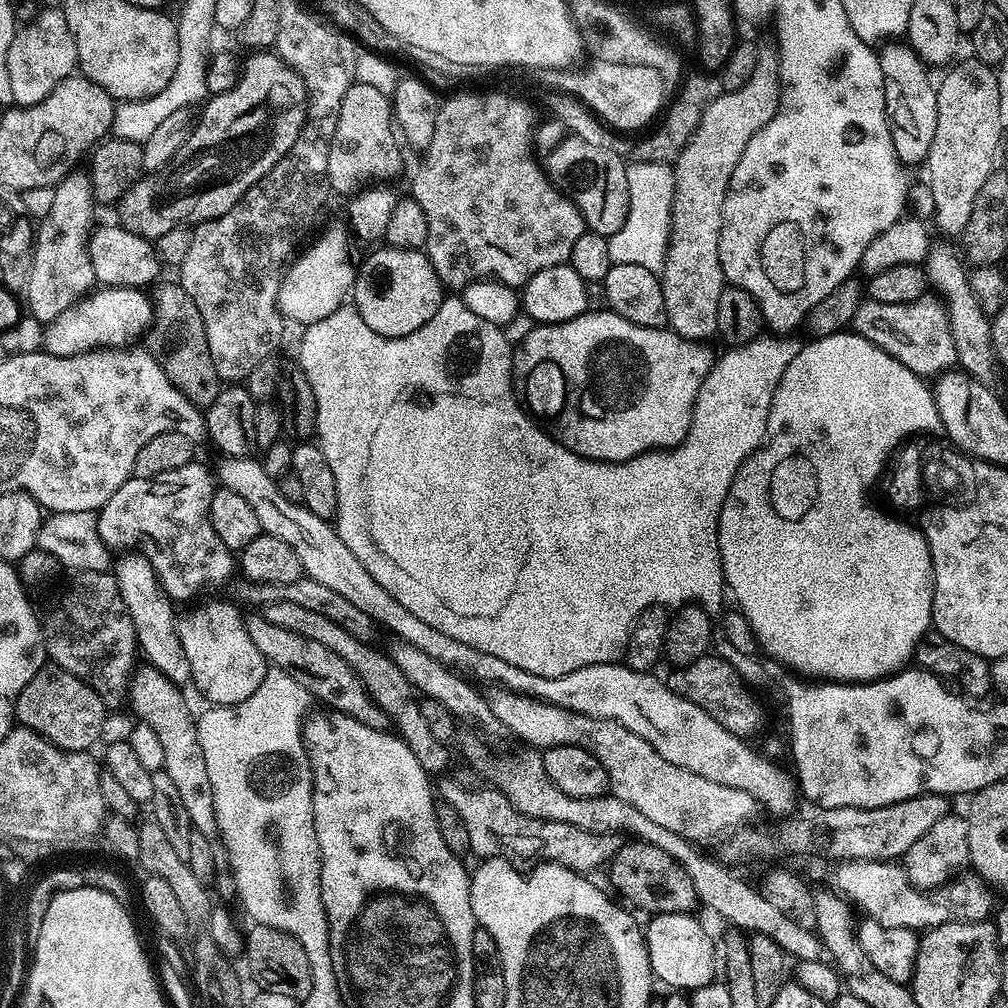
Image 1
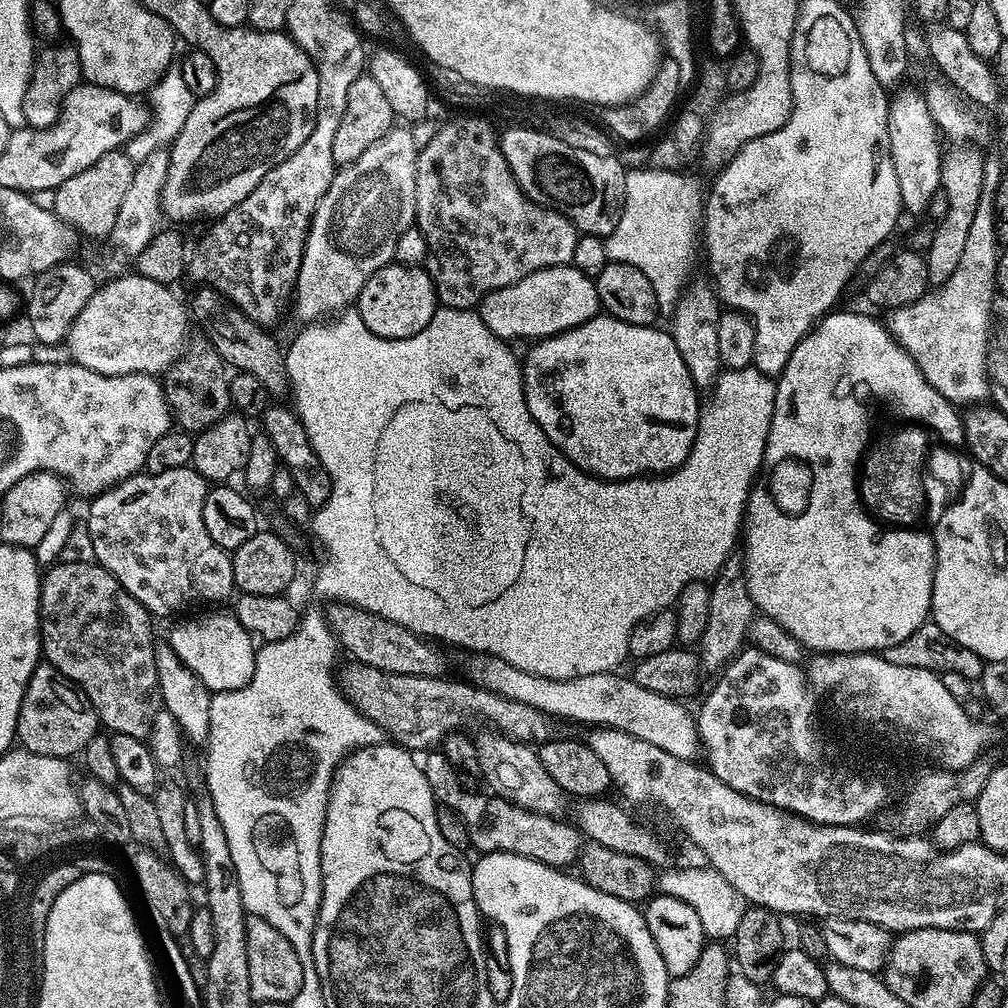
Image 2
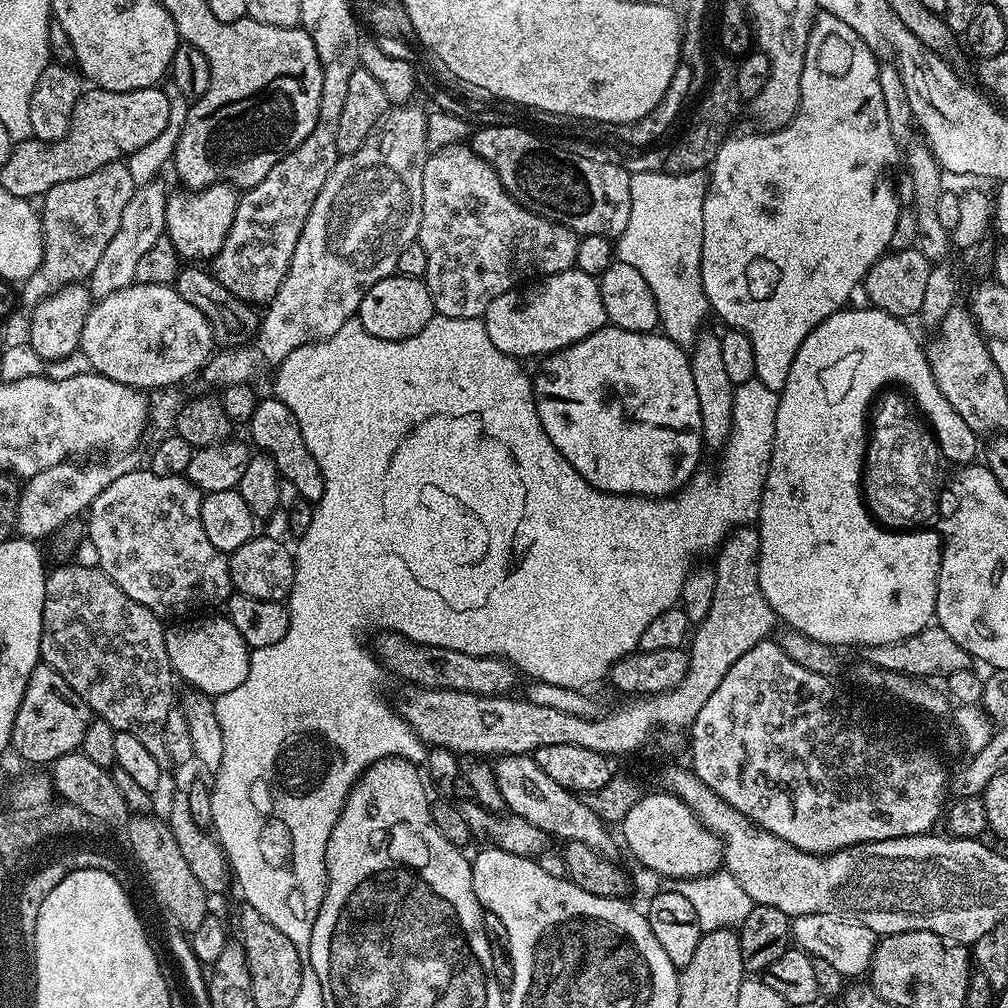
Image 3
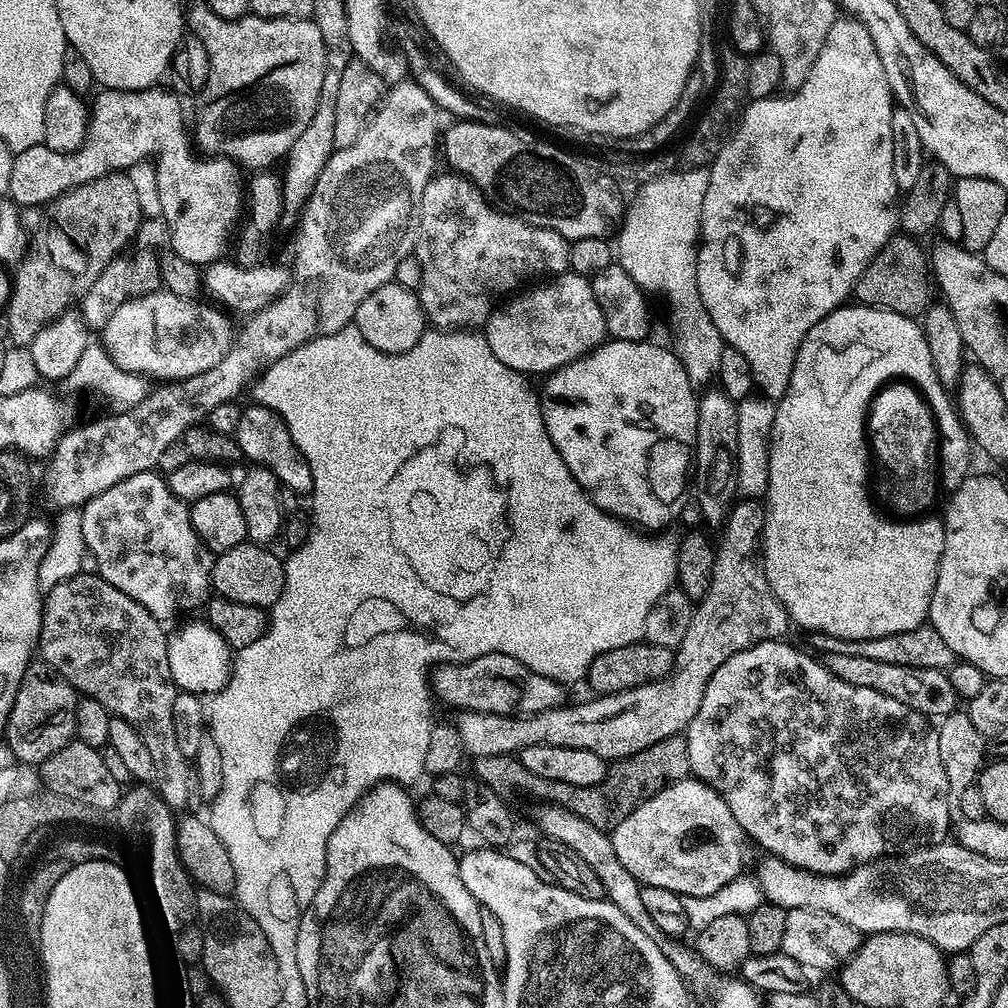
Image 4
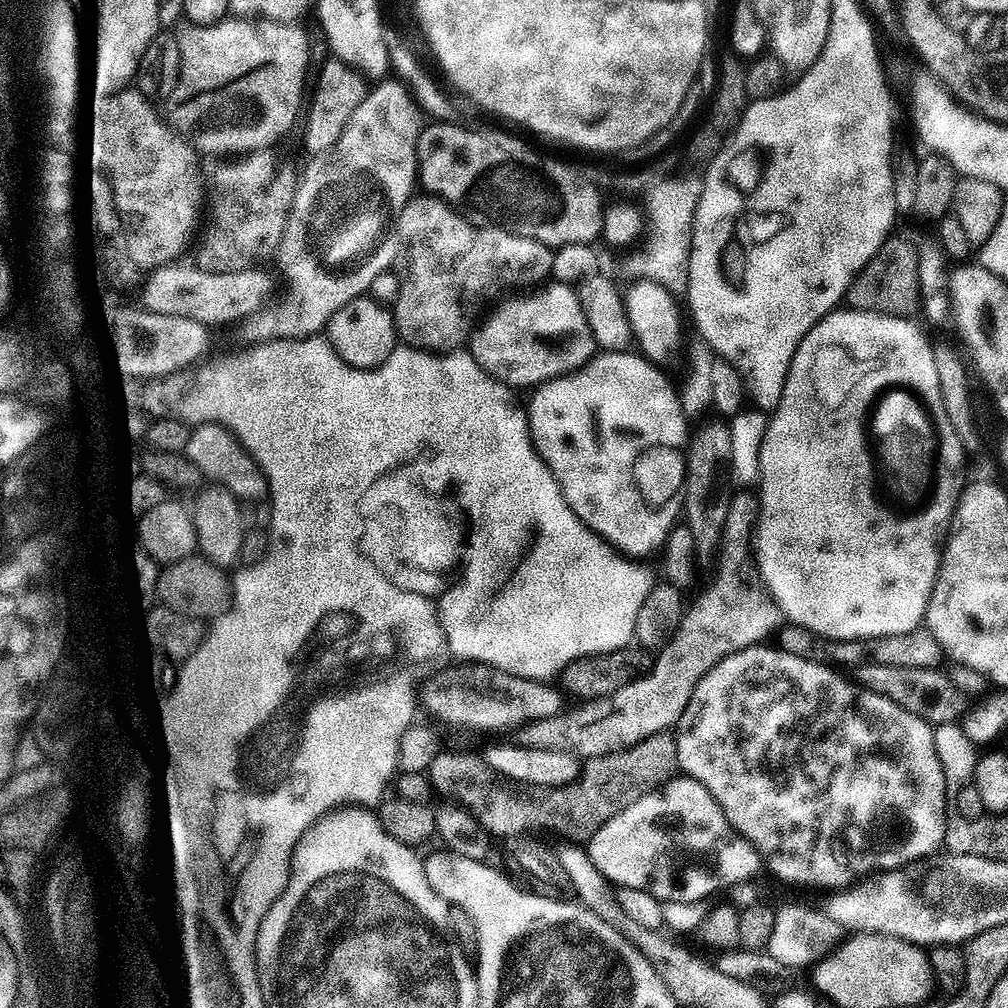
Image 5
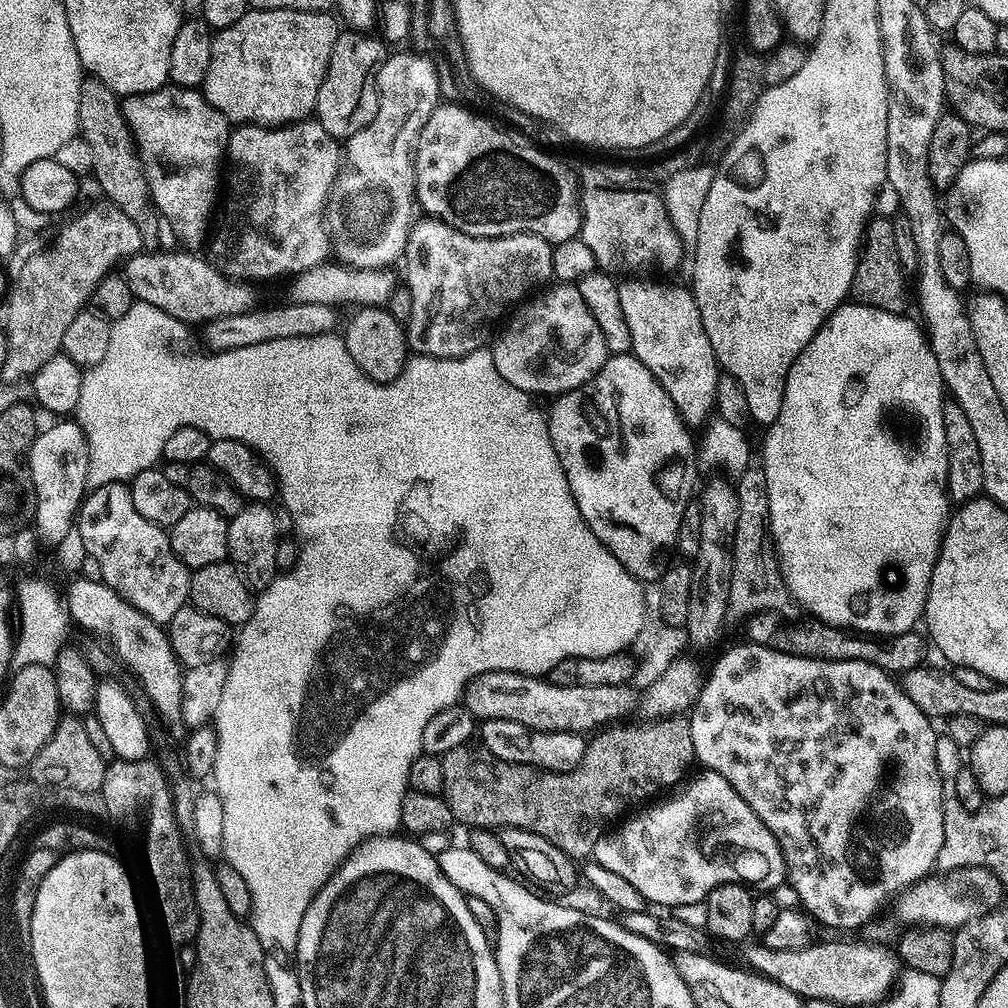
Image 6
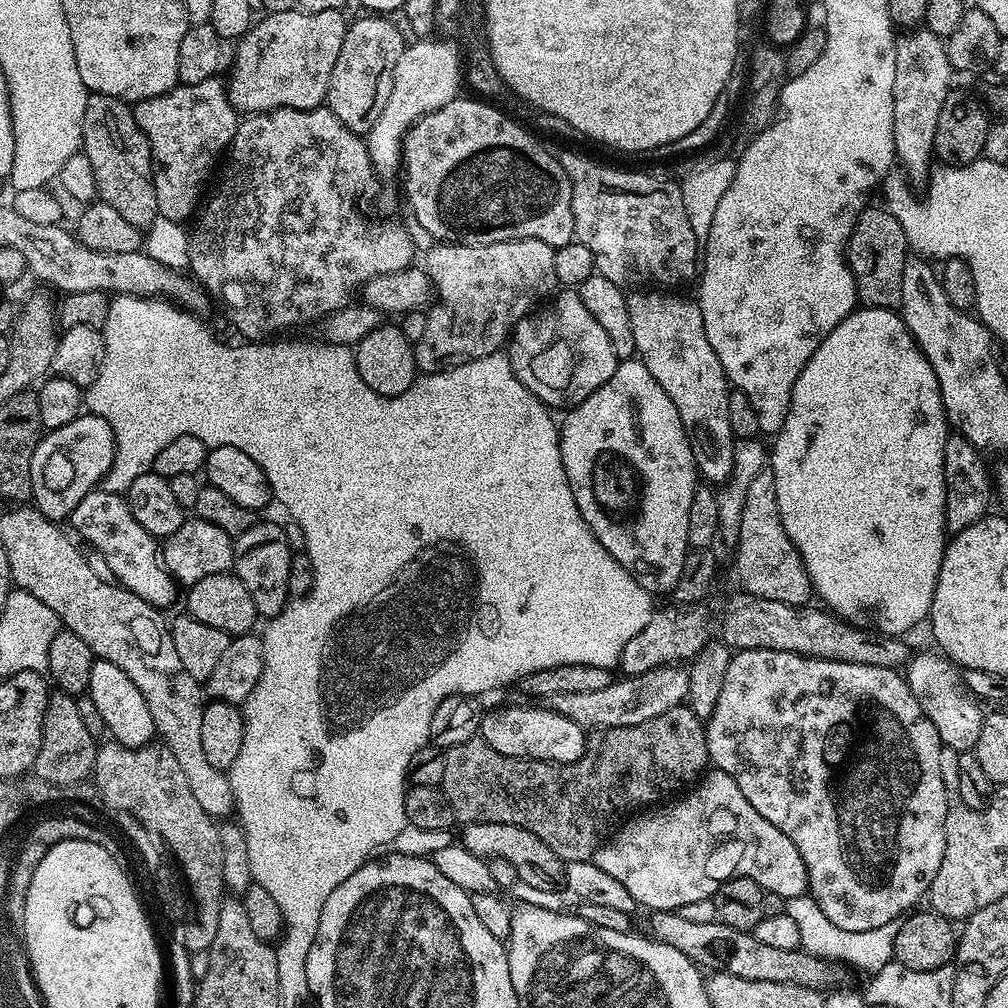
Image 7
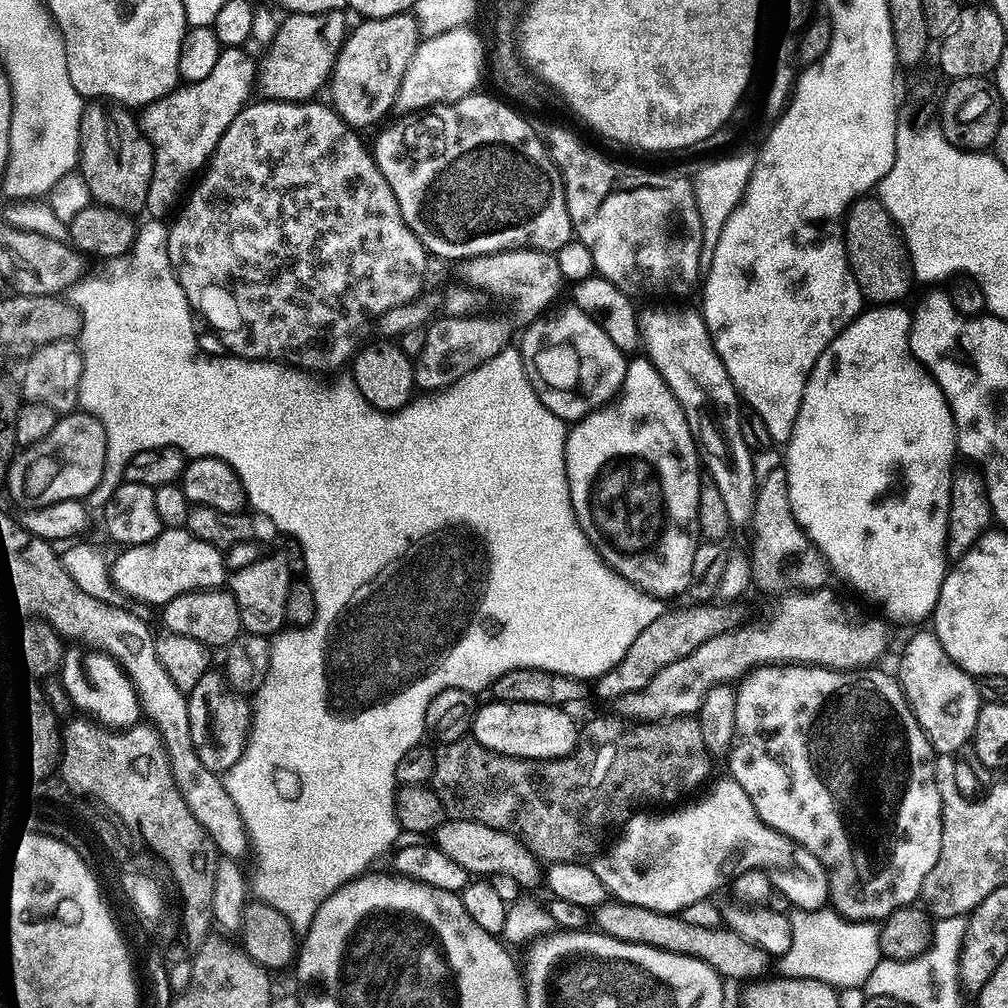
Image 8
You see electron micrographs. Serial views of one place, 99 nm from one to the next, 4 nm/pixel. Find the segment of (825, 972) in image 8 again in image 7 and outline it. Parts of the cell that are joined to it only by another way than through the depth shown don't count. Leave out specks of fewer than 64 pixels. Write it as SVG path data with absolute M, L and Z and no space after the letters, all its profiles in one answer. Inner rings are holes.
M811 895L789 896L784 899L784 912L797 923L800 945L809 955L818 957L825 962L842 961L854 968L874 974L885 967L894 957L894 940L900 928L900 920L891 920L886 927L874 930L850 931L835 926L826 918Z

